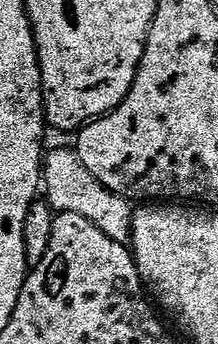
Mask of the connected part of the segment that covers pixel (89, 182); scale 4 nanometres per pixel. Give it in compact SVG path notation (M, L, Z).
M75 148L56 149L47 154L42 162L42 193L56 213L77 213L82 219L90 219L102 235L110 235L118 243L128 245L132 240L133 202L128 198L102 187L90 171L86 171L86 163L77 155Z

